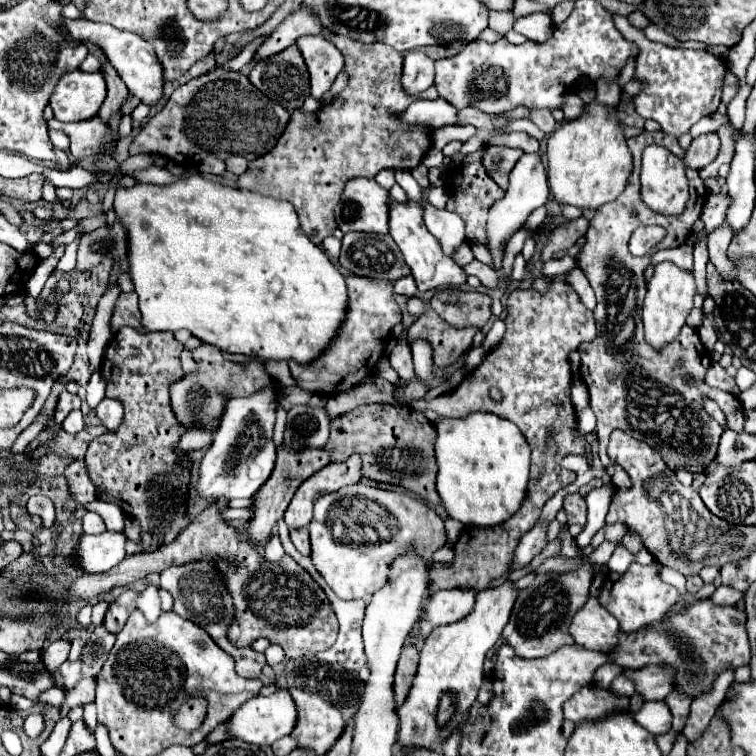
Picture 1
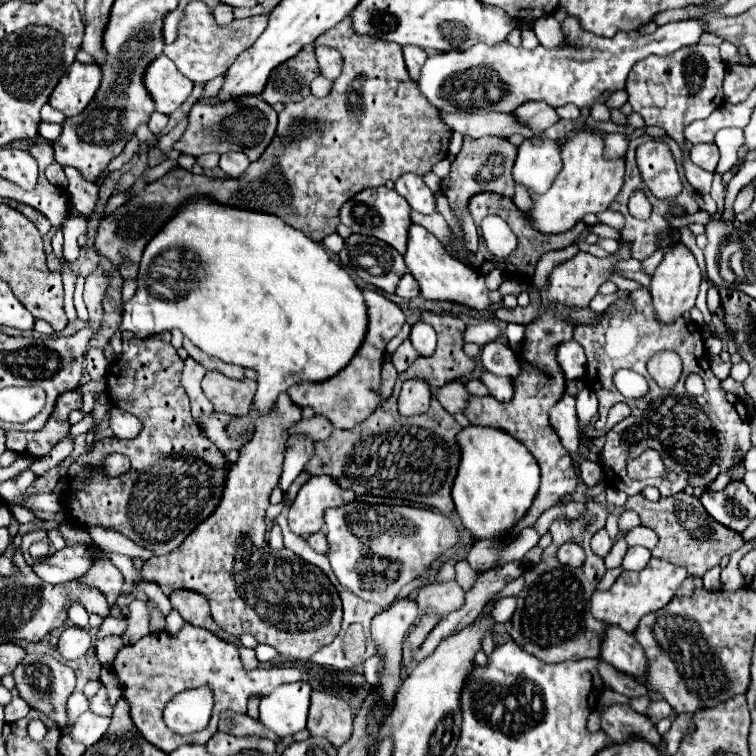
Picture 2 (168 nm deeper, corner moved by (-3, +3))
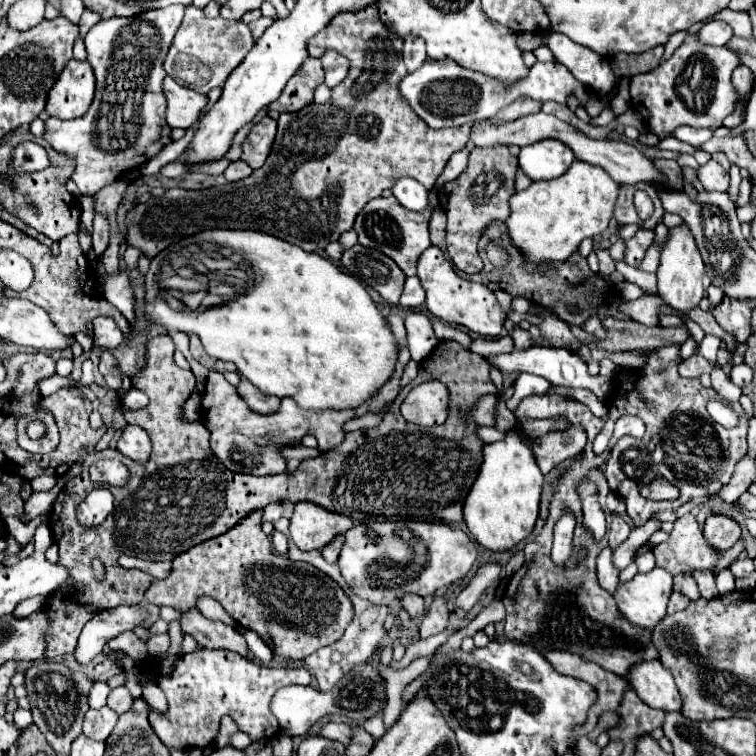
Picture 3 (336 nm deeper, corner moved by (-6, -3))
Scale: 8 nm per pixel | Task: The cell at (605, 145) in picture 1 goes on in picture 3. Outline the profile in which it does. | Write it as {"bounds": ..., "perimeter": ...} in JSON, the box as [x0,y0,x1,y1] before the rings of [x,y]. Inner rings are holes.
{"bounds":[505,160,619,262],"perimeter":[[[575,160],[561,178],[533,182],[527,190],[513,194],[509,202],[511,216],[505,220],[507,232],[527,260],[547,262],[569,258],[583,238],[605,232],[613,216],[617,194],[619,184],[609,178],[601,166]]]}

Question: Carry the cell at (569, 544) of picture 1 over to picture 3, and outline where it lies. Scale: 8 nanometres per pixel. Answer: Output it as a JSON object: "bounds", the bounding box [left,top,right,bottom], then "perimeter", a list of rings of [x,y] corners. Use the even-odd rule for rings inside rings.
{"bounds":[503,394,657,676],"perimeter":[[[555,394],[523,398],[513,414],[517,418],[519,418],[519,414],[523,414],[527,418],[551,418],[551,416],[561,414],[571,424],[585,426],[589,430],[589,440],[587,440],[587,448],[581,454],[579,462],[575,462],[561,476],[561,482],[557,482],[547,524],[543,526],[537,540],[529,542],[525,546],[527,562],[523,566],[523,572],[521,570],[515,572],[511,576],[511,580],[507,582],[505,592],[511,592],[511,594],[505,594],[507,598],[503,598],[503,604],[507,610],[505,636],[509,640],[517,640],[521,644],[533,646],[541,654],[545,654],[549,650],[575,652],[581,658],[595,662],[609,672],[615,672],[617,676],[625,676],[633,664],[637,664],[641,660],[657,658],[657,650],[653,648],[653,642],[651,642],[651,630],[629,626],[629,622],[625,622],[619,616],[613,596],[607,590],[601,590],[601,586],[597,582],[595,558],[601,552],[601,548],[605,548],[607,544],[601,542],[595,546],[595,542],[589,538],[587,544],[581,544],[581,548],[587,550],[587,556],[585,556],[585,560],[577,562],[575,566],[559,568],[551,562],[551,556],[549,556],[551,544],[553,544],[553,526],[561,518],[561,514],[571,512],[577,520],[577,526],[581,522],[581,498],[577,494],[577,484],[587,478],[589,482],[597,484],[599,494],[607,494],[607,490],[609,490],[605,476],[599,470],[599,464],[605,460],[605,454],[599,456],[593,452],[593,438],[601,432],[603,422],[601,422],[601,418],[593,416],[585,404],[565,402],[561,396],[555,396]]]}

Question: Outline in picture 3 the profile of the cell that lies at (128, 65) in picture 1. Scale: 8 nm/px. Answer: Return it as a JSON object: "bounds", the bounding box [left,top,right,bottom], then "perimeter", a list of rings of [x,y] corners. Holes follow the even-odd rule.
{"bounds":[163,76,207,128],"perimeter":[[[165,76],[163,80],[163,94],[167,98],[167,124],[171,128],[193,126],[207,102],[207,96],[201,96],[189,88],[181,88],[171,76]]]}

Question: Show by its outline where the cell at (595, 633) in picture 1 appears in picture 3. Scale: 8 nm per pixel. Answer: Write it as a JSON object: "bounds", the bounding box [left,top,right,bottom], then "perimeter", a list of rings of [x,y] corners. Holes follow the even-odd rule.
{"bounds":[627,660,681,712],"perimeter":[[[643,660],[641,664],[635,664],[627,678],[645,704],[665,712],[677,712],[681,708],[673,676],[661,666],[659,660]]]}

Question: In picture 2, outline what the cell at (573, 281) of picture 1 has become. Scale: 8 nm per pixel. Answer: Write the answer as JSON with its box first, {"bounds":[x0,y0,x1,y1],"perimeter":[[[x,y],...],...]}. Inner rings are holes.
{"bounds":[590,294,616,312],"perimeter":[[[598,294],[598,296],[590,302],[590,308],[596,310],[596,312],[604,312],[604,308],[612,306],[614,302],[616,302],[616,296],[602,296],[602,294]]]}

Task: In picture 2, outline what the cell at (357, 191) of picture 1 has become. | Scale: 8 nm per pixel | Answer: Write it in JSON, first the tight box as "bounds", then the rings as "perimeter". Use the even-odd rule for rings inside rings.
{"bounds":[340,186,412,254],"perimeter":[[[386,186],[368,188],[350,198],[342,210],[340,210],[340,222],[350,226],[356,234],[374,236],[378,240],[384,240],[392,248],[396,248],[400,254],[406,252],[406,240],[408,240],[408,228],[412,224],[410,220],[410,206],[402,196],[398,196],[396,190],[390,190]]]}

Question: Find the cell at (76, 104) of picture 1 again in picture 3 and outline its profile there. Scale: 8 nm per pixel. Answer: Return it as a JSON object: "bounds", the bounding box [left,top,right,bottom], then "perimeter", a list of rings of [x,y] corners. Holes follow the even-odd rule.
{"bounds":[47,60,95,120],"perimeter":[[[71,60],[69,66],[57,78],[57,86],[49,92],[47,112],[53,118],[71,120],[81,118],[93,102],[95,94],[95,72],[87,62]]]}

